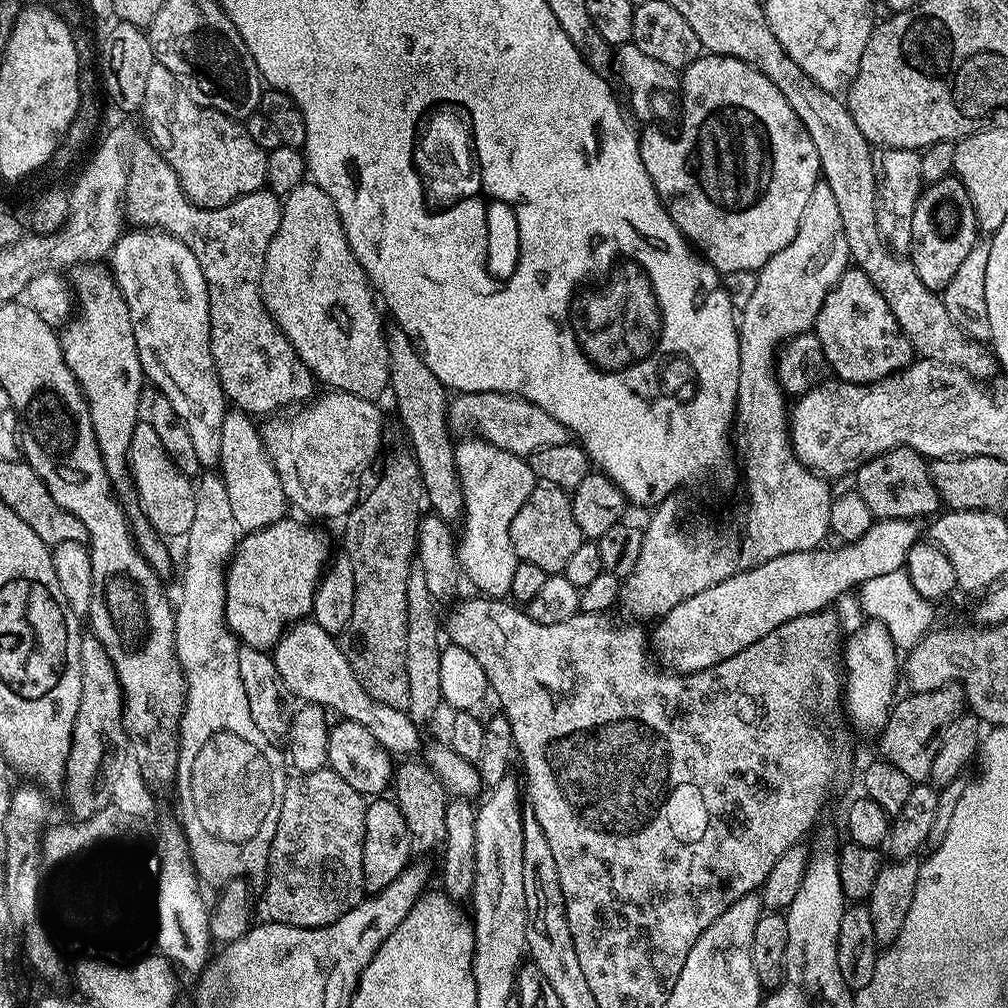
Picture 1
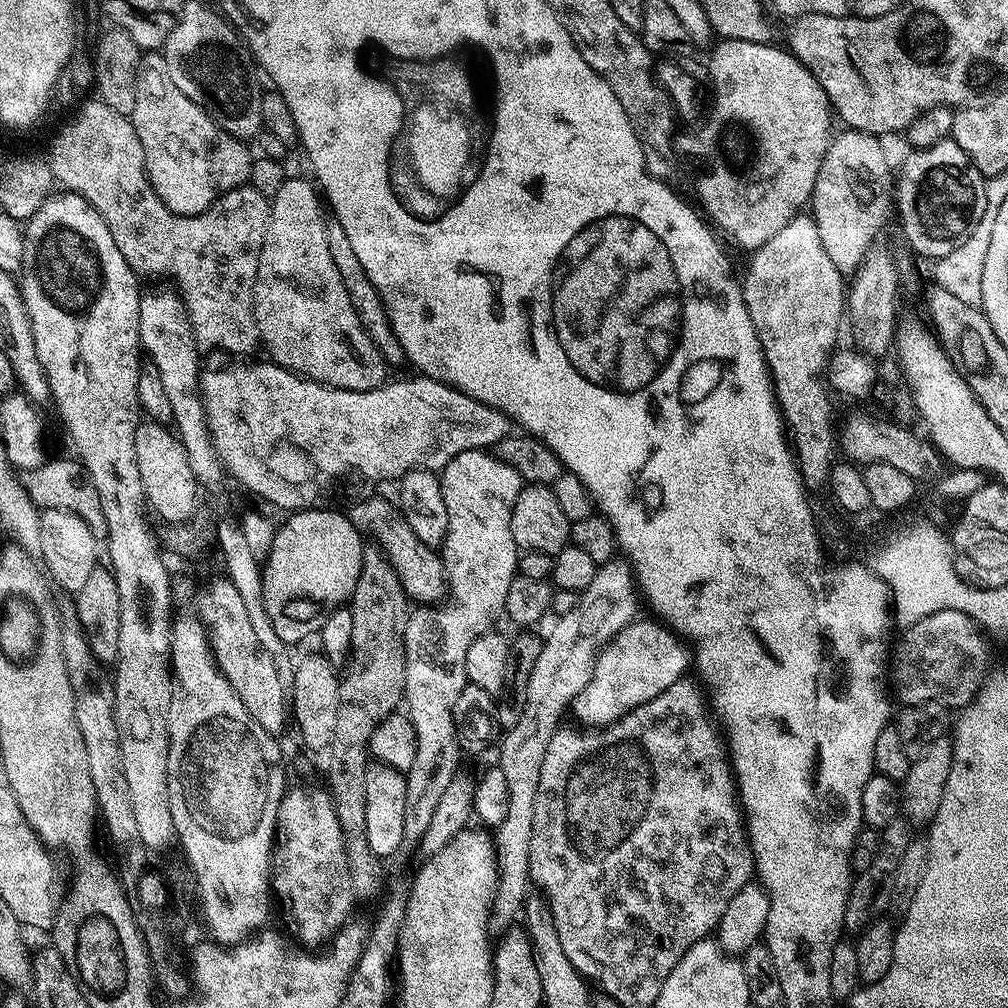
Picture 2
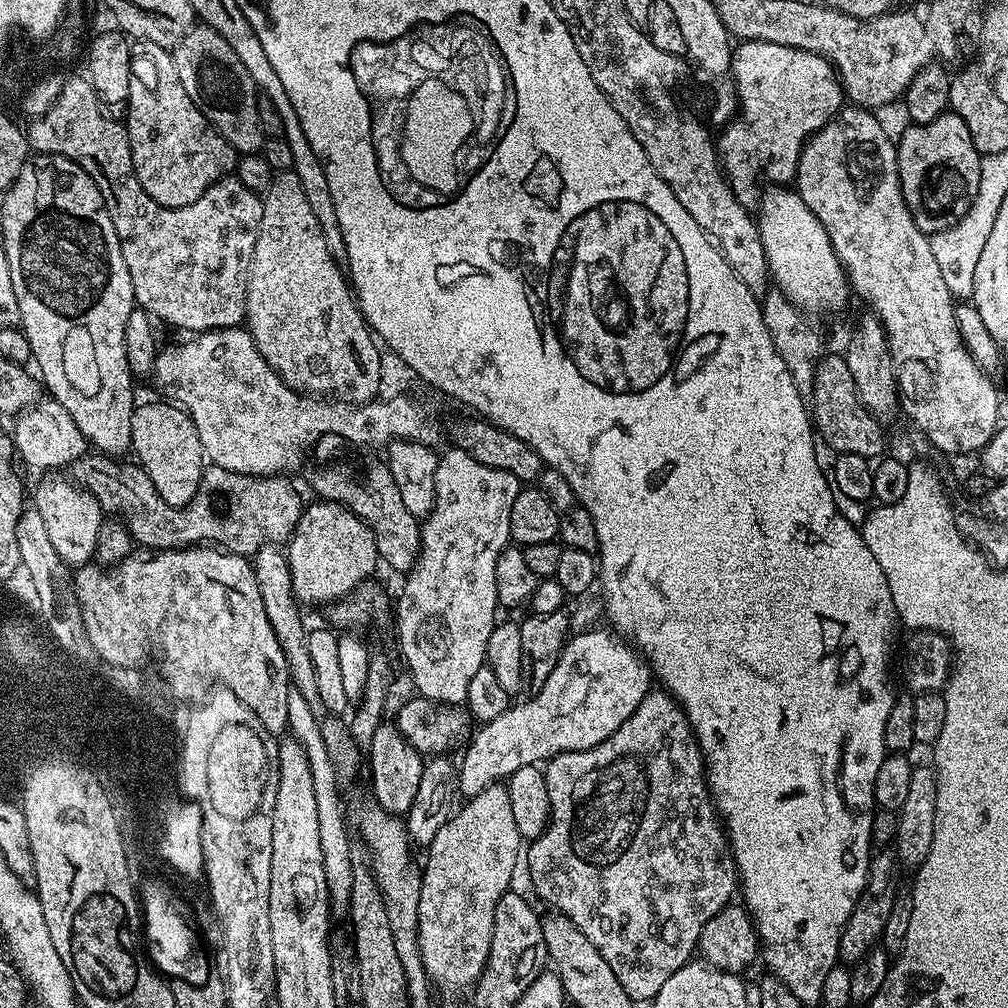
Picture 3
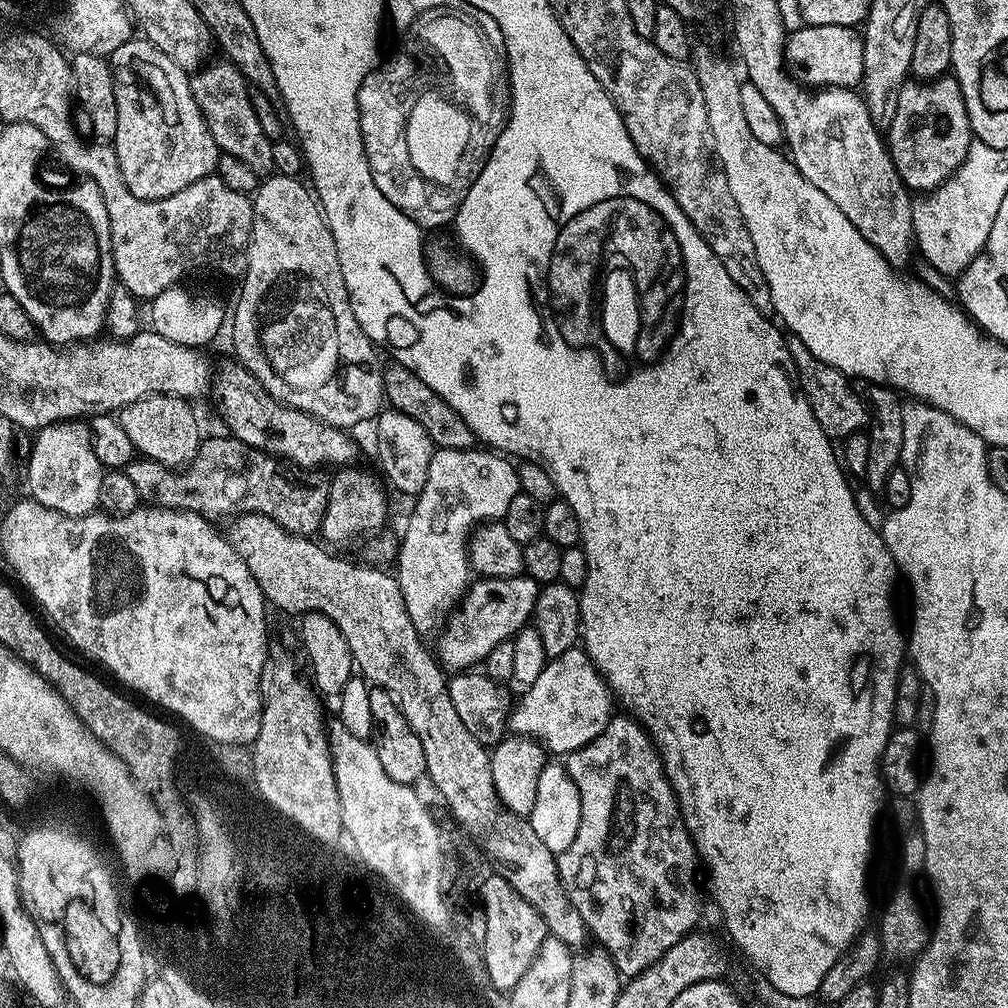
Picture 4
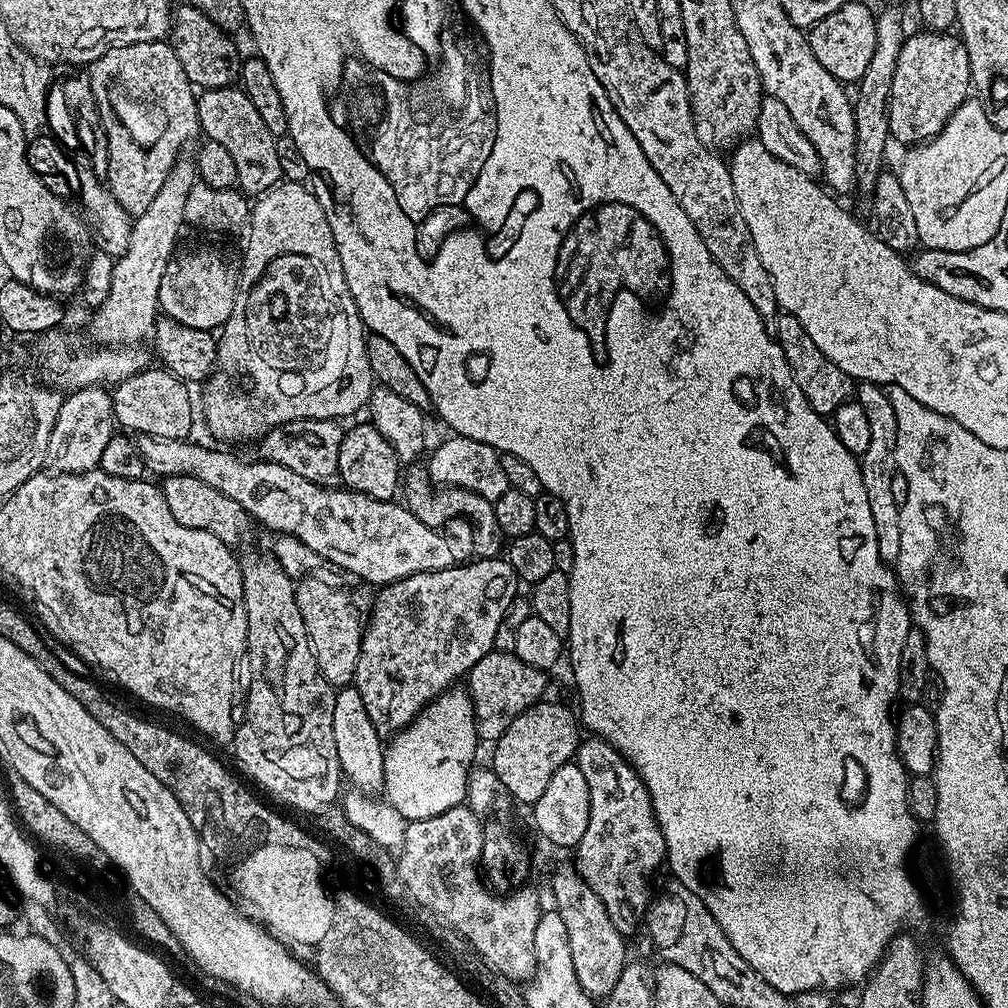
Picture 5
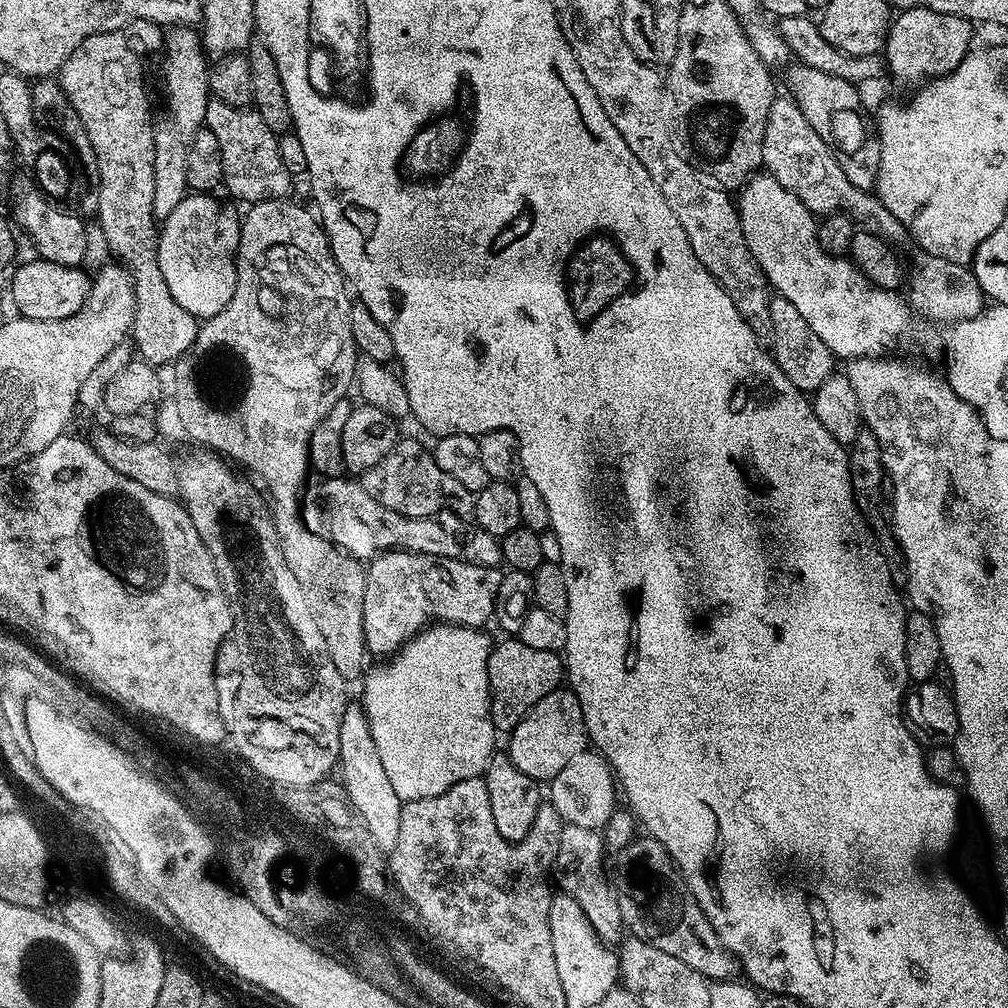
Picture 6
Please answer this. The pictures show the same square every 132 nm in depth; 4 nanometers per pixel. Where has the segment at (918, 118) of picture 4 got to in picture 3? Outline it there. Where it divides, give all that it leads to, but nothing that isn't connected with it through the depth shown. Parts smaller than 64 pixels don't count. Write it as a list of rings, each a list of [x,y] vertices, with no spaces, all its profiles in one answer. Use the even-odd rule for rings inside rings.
[[[949,110],[929,124],[912,124],[901,134],[896,144],[896,161],[900,185],[906,206],[918,226],[918,230],[935,234],[954,226],[970,210],[982,183],[982,153],[974,146],[966,122]]]

